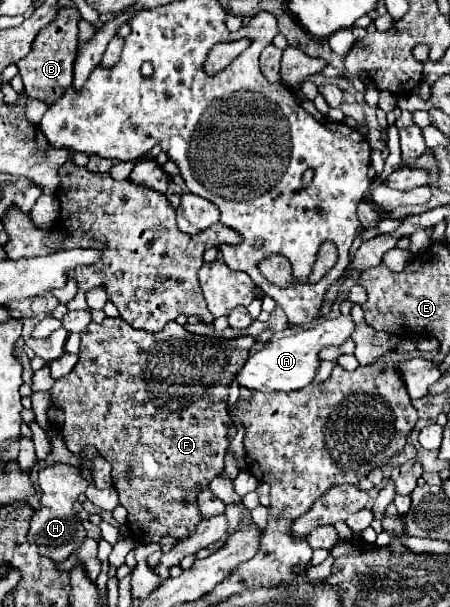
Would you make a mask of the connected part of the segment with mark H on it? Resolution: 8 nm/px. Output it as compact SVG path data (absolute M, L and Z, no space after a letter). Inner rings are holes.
M54 463L38 471L38 485L42 489L42 499L40 499L40 509L34 511L30 519L28 541L38 545L40 555L46 555L56 563L62 563L82 545L86 537L86 531L82 527L82 521L74 505L78 497L86 491L88 481L82 477L80 469L66 465L66 463Z

